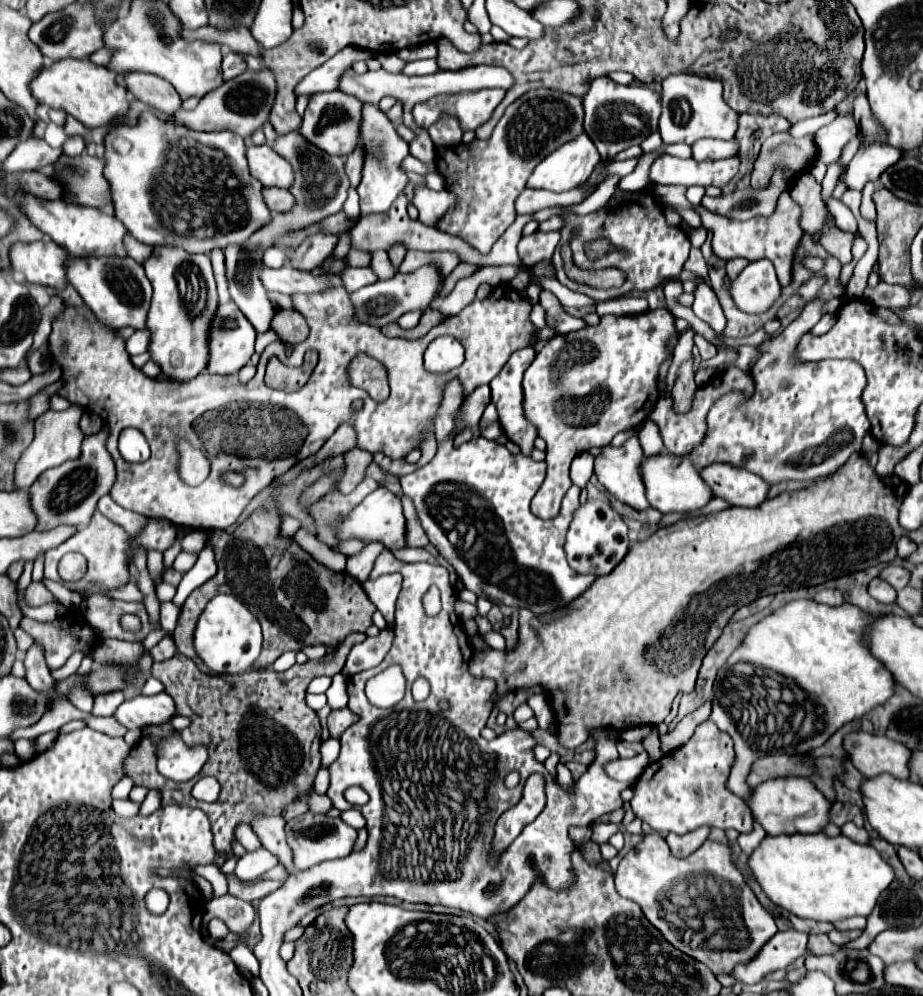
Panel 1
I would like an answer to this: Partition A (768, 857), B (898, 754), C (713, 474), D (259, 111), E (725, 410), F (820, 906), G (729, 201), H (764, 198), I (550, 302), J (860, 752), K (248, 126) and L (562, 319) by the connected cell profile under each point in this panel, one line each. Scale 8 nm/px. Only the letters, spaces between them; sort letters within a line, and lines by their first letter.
A F
B J
C
D K
E
G H
I L

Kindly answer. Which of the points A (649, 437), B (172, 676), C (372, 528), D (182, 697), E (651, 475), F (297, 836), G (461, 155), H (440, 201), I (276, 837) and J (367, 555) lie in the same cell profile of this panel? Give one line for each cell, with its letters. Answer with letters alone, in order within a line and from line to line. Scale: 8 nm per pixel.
A
B D
C
E
F
G
H
I
J

